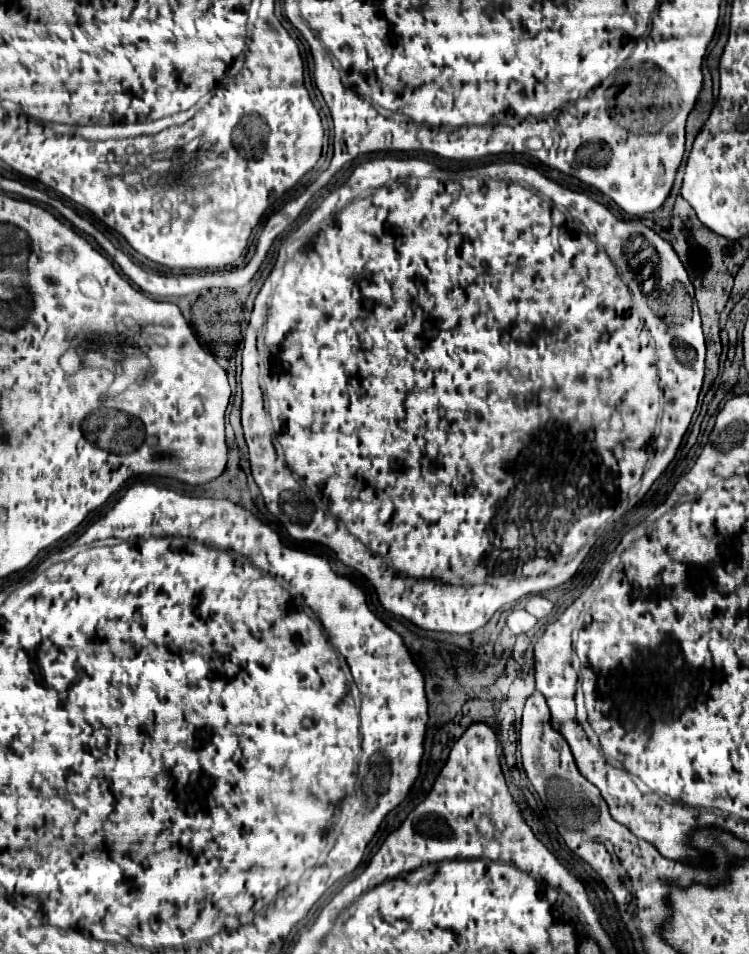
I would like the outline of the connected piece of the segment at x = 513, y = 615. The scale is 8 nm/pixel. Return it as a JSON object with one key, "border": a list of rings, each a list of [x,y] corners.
{"border":[[[516,608],[516,610],[512,610],[512,612],[508,614],[506,622],[508,622],[508,628],[510,628],[514,634],[526,634],[526,632],[532,630],[532,626],[536,624],[536,618],[530,616],[526,610]]]}

